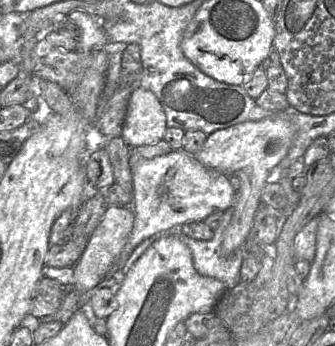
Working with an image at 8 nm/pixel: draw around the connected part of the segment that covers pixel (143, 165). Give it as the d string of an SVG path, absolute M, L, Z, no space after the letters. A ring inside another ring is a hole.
M173 150L152 159L131 156L130 168L133 180L134 225L107 277L121 271L134 249L144 240L158 233L179 230L187 222L204 221L209 215L224 212L235 205L235 192L228 177L206 168L195 157L182 150Z

